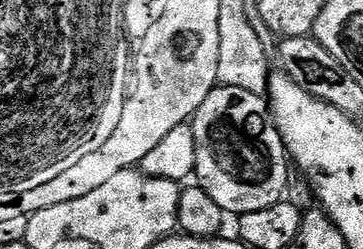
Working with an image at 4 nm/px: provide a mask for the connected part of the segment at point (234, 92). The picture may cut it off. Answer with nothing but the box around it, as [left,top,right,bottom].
[190,85,290,216]

